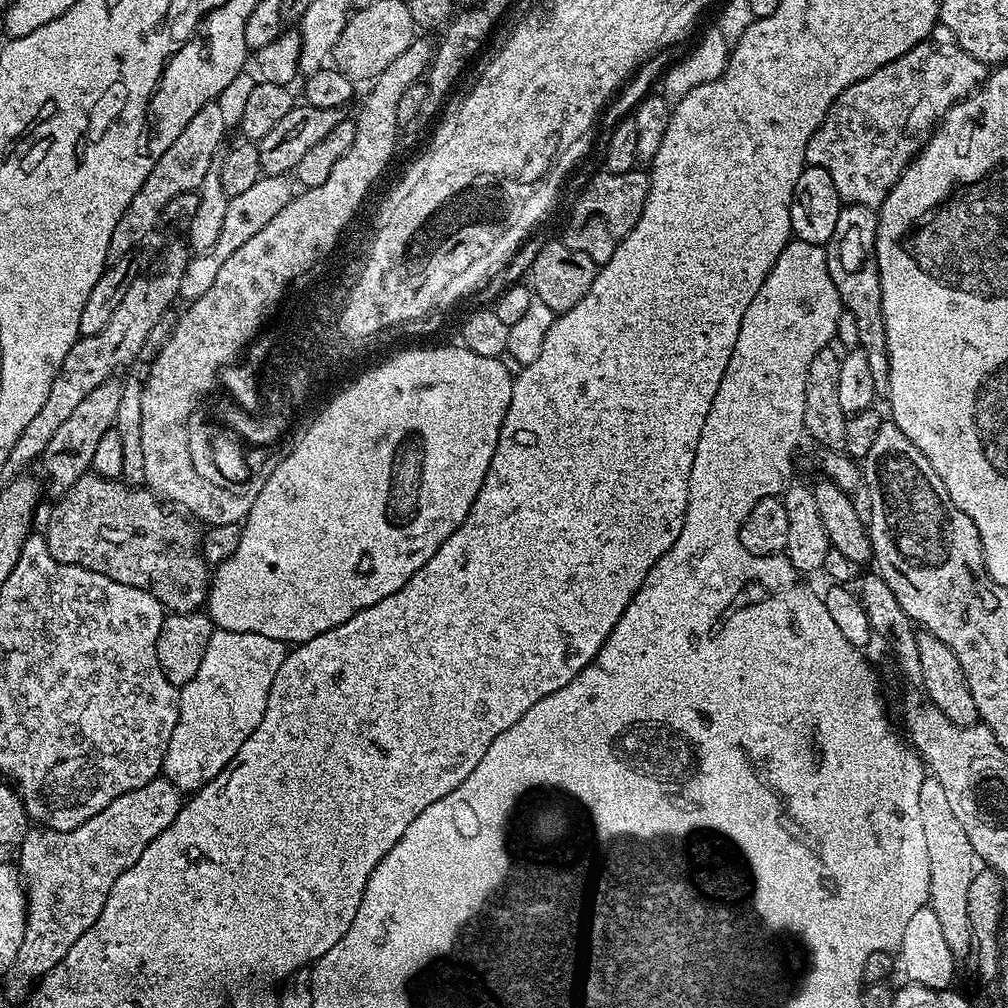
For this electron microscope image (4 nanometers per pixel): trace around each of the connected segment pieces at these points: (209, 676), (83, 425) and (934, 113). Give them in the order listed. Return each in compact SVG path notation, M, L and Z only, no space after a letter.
M221 628L212 631L198 674L180 688L178 726L174 726L174 734L170 734L170 746L164 755L163 779L169 780L181 793L191 794L197 792L200 785L209 784L228 765L230 758L242 750L242 742L258 730L258 722L262 722L262 714L266 714L270 686L274 686L274 674L278 674L288 653L289 649L281 640L266 638L266 634L246 634Z
M119 379L102 382L97 388L90 390L90 394L86 394L86 398L78 402L77 408L70 410L70 418L66 418L66 422L62 422L58 430L54 430L54 438L50 438L46 450L38 459L41 472L39 475L47 495L49 492L52 498L65 496L74 486L74 482L78 482L78 478L89 472L98 441L116 423L118 401L122 398L123 389L123 383Z
M925 42L906 50L906 54L894 58L894 62L874 70L874 74L842 90L818 130L814 130L808 140L807 163L811 167L826 170L826 174L834 178L834 186L844 204L861 204L873 210L879 209L880 203L888 197L900 175L923 151L929 134L936 131L944 115L958 101L972 95L988 79L989 65L978 58L960 51L955 46L949 47L947 52L944 48L931 48L930 45L931 43Z

